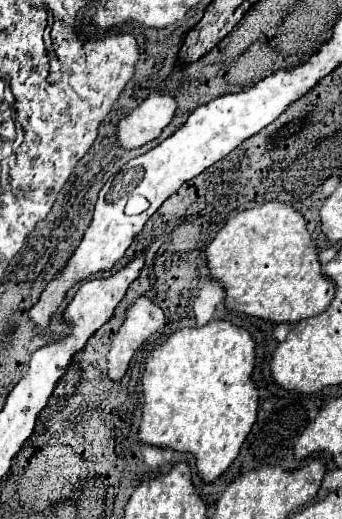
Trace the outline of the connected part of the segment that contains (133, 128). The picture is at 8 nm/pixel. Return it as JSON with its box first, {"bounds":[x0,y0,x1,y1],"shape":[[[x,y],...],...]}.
{"bounds":[116,93,176,149],"shape":[[[150,93],[130,115],[116,123],[116,145],[120,149],[138,149],[156,139],[176,113],[176,99],[168,93]]]}

